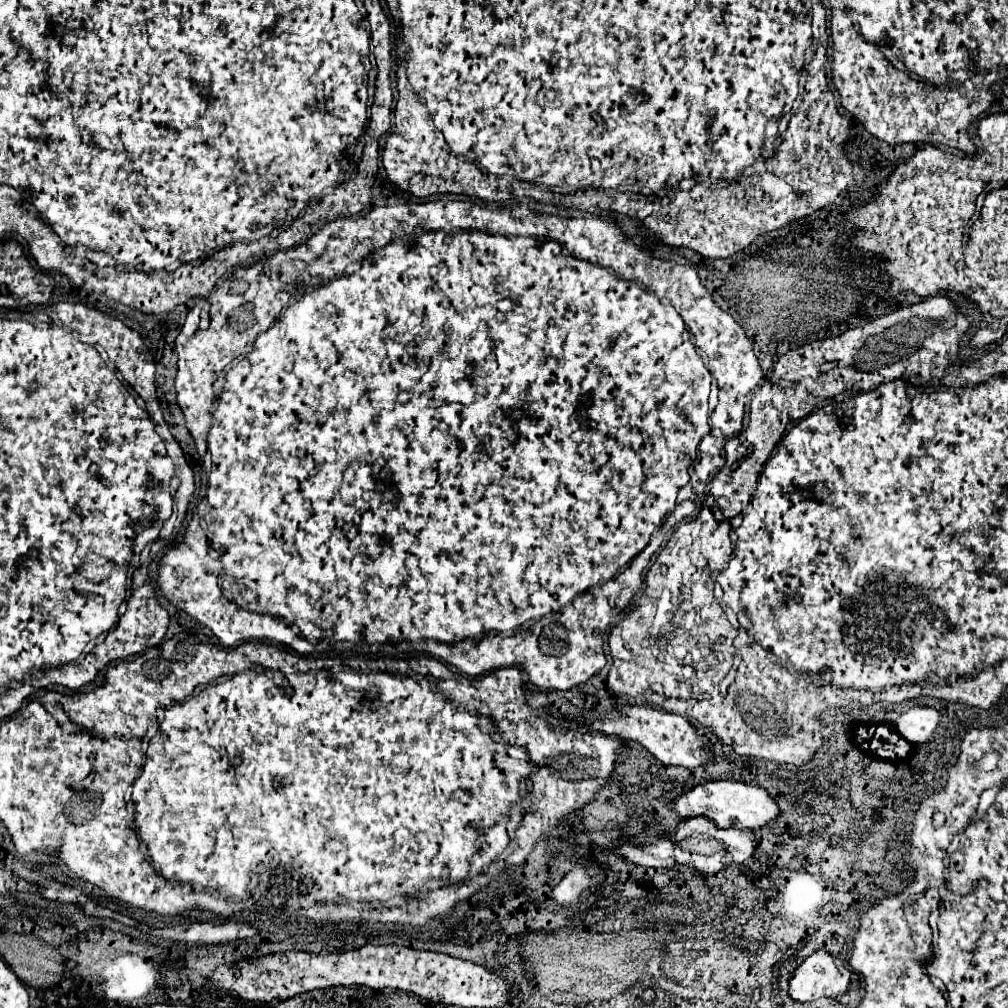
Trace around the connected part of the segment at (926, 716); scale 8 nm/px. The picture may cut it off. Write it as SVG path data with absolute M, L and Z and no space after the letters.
M915 707L905 711L897 721L895 727L909 743L925 743L933 739L937 727L941 723L941 713L933 707Z

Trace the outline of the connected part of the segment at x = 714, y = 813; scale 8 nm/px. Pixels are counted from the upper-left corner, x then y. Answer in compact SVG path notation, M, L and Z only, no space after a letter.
M709 781L709 783L697 785L689 793L683 793L681 797L677 797L673 807L683 817L701 815L701 817L715 821L723 829L733 827L733 829L741 829L741 831L761 829L767 823L775 821L781 813L775 797L771 797L763 787L753 787L753 785L745 785L745 783L737 783L737 781Z

